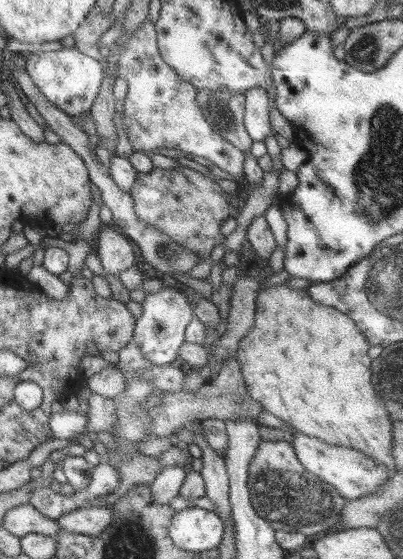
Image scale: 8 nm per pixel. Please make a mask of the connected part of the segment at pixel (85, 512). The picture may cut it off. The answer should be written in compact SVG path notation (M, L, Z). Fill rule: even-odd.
M80 507L63 514L57 521L61 529L91 537L99 535L112 520L112 507Z

